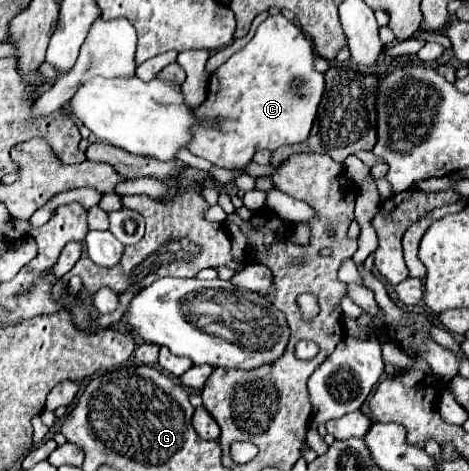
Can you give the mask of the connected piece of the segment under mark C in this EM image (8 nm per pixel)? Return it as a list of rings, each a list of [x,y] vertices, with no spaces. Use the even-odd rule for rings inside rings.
[[[269,16],[253,40],[211,74],[207,100],[197,114],[221,118],[221,126],[215,132],[197,130],[187,149],[219,168],[237,170],[247,166],[259,150],[301,144],[309,138],[323,92],[325,78],[315,70],[313,42],[285,16]]]

